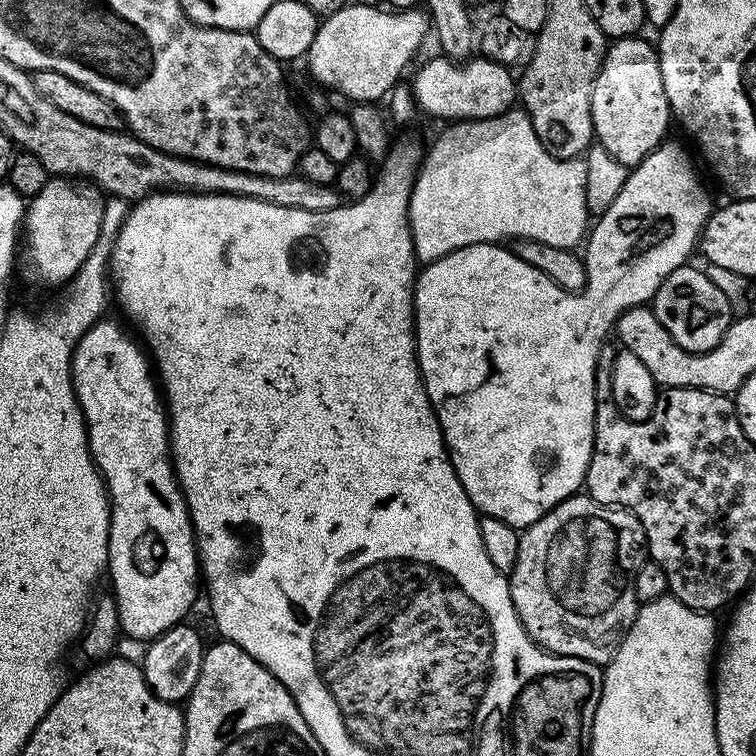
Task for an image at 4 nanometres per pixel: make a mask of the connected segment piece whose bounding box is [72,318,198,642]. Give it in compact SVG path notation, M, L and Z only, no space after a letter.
M101 318L96 321L86 334L80 336L76 349L72 355L72 385L74 394L80 403L80 409L84 415L84 425L88 427L88 449L92 460L96 463L96 469L104 478L104 486L108 489L108 498L112 506L110 518L110 534L108 535L108 566L107 575L112 575L112 592L118 610L120 620L119 631L136 640L151 642L157 640L163 632L170 630L175 624L181 623L184 616L192 608L196 600L196 580L198 584L198 553L196 550L196 534L192 531L192 519L188 513L188 504L184 501L184 489L176 479L176 469L172 467L170 455L170 441L168 438L168 414L165 401L162 399L161 389L158 387L157 377L154 375L154 364L149 353L142 347L141 341L131 331L127 332L120 324L115 324L109 318Z

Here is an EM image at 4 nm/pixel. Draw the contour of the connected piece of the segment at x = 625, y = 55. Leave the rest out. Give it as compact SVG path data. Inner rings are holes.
M636 36L616 38L607 45L604 61L592 91L592 130L595 139L625 166L641 164L657 146L665 143L668 120L673 119L662 86L658 52Z

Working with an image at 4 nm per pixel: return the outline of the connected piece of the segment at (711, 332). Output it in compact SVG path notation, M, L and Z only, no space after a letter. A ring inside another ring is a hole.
M685 266L674 270L662 282L656 295L650 301L650 307L658 322L666 326L670 338L687 352L705 352L714 350L726 334L734 319L734 305L710 282L707 271L702 267Z

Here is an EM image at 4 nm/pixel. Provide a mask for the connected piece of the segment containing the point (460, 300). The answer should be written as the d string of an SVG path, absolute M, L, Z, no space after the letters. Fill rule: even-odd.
M499 243L471 244L454 250L442 258L425 263L419 269L414 281L414 327L416 329L416 360L420 364L420 376L424 379L426 394L436 411L440 429L444 435L444 445L452 459L454 470L475 506L477 513L494 518L502 518L517 530L541 520L552 508L557 508L569 496L581 491L584 475L588 473L588 463L592 457L594 438L594 374L601 341L588 340L588 300L587 295L567 292L555 284L550 277L542 274L530 262L522 262L515 251L506 249Z

